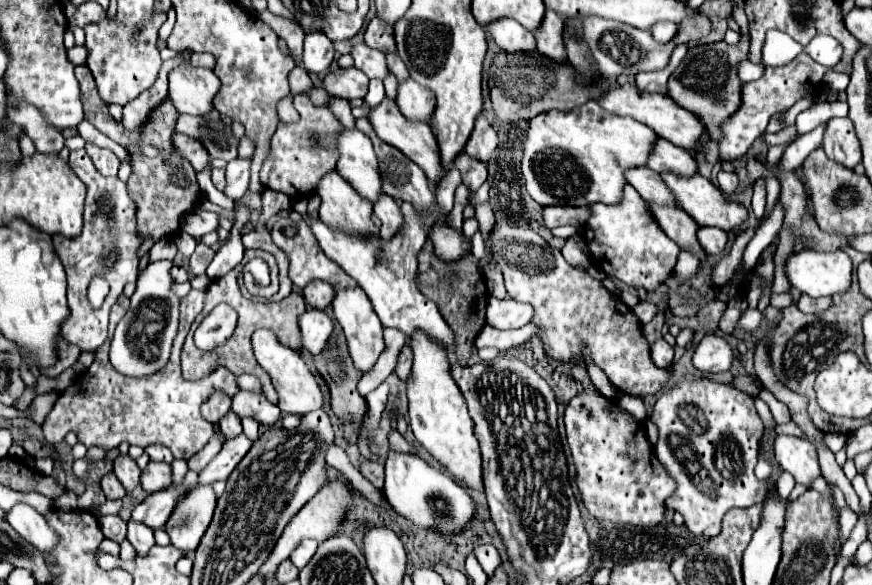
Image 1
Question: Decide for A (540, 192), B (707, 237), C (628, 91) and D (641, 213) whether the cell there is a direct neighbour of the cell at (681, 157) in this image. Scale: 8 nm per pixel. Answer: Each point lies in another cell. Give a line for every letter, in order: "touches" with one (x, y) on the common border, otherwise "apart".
A: touches (650, 151)
B: apart
C: touches (673, 143)
D: apart

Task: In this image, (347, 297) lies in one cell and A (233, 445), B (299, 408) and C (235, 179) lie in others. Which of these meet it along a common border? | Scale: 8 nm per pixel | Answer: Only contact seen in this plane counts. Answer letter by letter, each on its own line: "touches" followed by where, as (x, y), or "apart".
A: apart
B: apart
C: apart

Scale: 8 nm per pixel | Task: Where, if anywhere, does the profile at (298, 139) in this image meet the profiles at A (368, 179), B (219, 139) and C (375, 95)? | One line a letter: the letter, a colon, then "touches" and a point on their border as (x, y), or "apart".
A: touches (336, 148)
B: apart
C: apart

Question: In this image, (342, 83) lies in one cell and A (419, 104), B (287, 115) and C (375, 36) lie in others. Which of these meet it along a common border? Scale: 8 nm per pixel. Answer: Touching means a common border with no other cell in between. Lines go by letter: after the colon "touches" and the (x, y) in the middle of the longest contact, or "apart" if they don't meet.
A: apart
B: apart
C: apart

